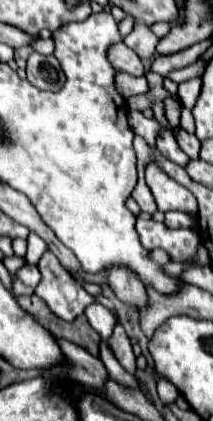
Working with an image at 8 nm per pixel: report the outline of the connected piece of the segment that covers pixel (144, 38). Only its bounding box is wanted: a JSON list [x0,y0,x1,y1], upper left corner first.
[123,23,159,59]

